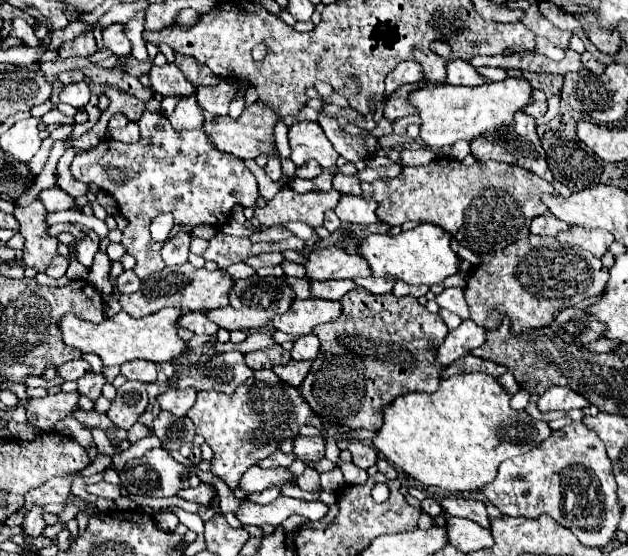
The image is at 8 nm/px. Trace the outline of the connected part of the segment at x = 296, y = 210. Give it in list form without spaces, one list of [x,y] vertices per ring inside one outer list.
[[[281,187],[281,191],[271,201],[255,209],[255,217],[265,227],[287,221],[303,221],[311,227],[319,227],[323,225],[323,213],[333,209],[339,203],[339,197],[341,195],[335,189],[297,193],[291,187]]]

